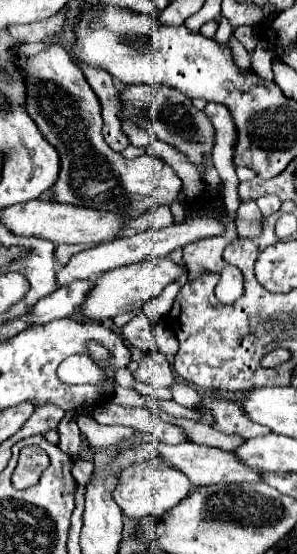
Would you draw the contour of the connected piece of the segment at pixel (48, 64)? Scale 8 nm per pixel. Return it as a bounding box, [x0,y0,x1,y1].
[23,45,181,217]

